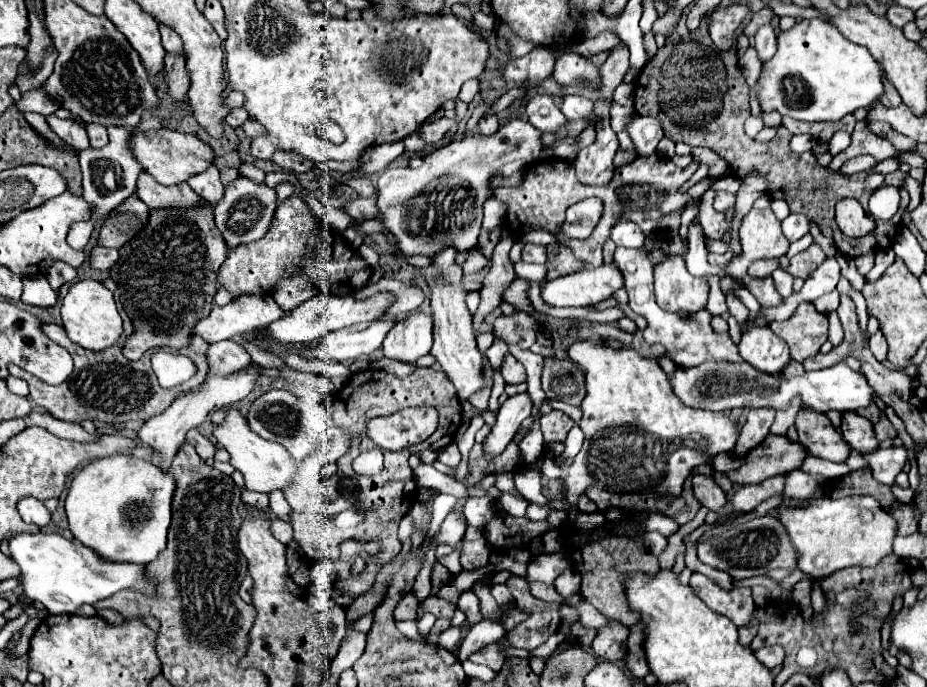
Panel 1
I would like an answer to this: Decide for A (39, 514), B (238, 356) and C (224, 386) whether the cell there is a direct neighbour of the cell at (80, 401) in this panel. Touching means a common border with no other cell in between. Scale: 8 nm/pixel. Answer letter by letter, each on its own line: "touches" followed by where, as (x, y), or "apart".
A: apart
B: touches (208, 361)
C: touches (173, 401)

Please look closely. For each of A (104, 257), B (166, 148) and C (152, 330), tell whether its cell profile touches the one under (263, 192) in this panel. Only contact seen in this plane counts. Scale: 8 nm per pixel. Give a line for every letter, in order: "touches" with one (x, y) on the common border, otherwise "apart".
A: apart
B: apart
C: touches (219, 229)

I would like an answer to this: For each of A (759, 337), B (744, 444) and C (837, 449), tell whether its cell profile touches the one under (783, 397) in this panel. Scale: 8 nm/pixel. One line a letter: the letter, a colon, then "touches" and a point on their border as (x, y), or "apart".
A: touches (759, 369)
B: touches (763, 407)
C: touches (813, 411)

